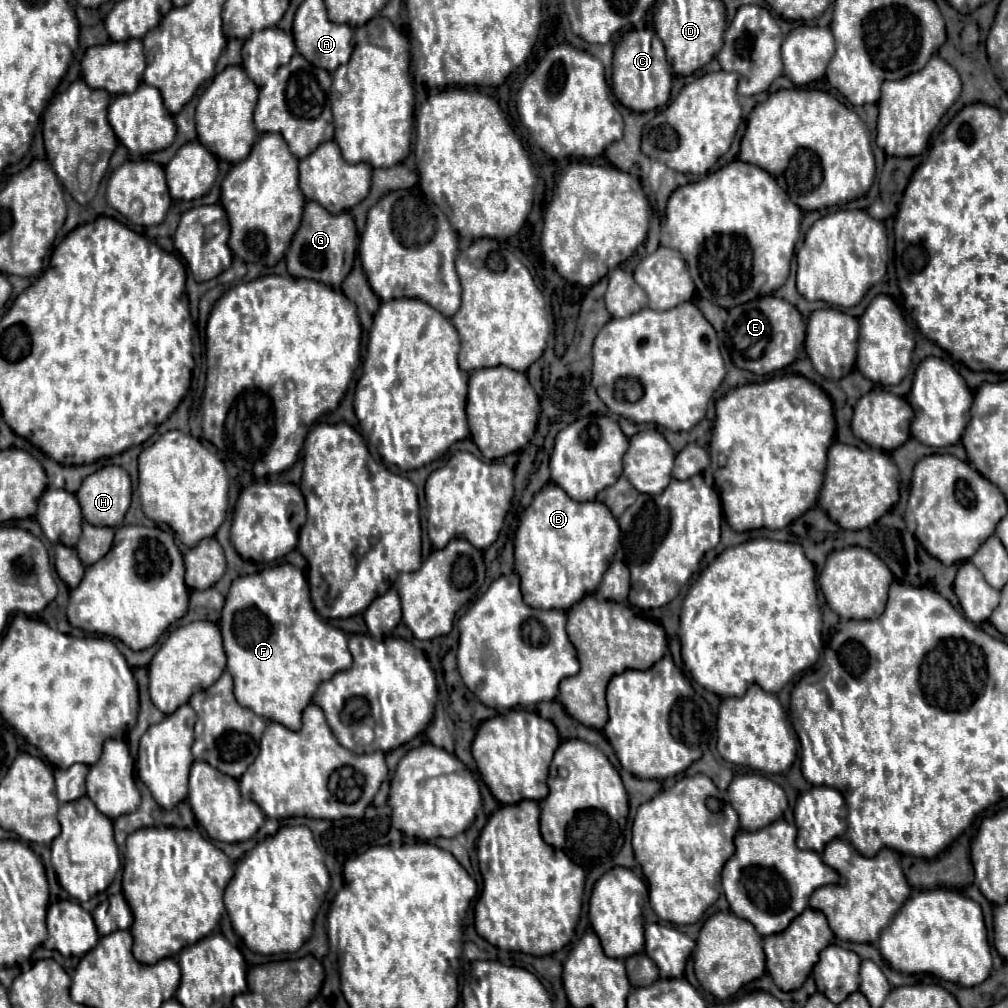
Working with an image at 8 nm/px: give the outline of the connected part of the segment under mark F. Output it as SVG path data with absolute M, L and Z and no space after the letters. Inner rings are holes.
M287 562L233 580L219 626L227 652L227 670L233 676L233 692L237 702L253 710L257 716L279 722L289 730L301 728L301 712L311 702L319 682L329 680L335 672L347 670L351 666L346 633L331 626L315 612L309 600L306 575L297 566Z

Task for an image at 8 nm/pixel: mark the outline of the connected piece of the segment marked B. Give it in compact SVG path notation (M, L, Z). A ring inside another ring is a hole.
M557 484L541 488L533 502L523 512L519 528L515 532L515 572L521 578L521 592L529 606L541 610L569 610L585 594L597 590L603 572L607 570L619 542L619 526L609 508L601 502L577 502L571 500Z

